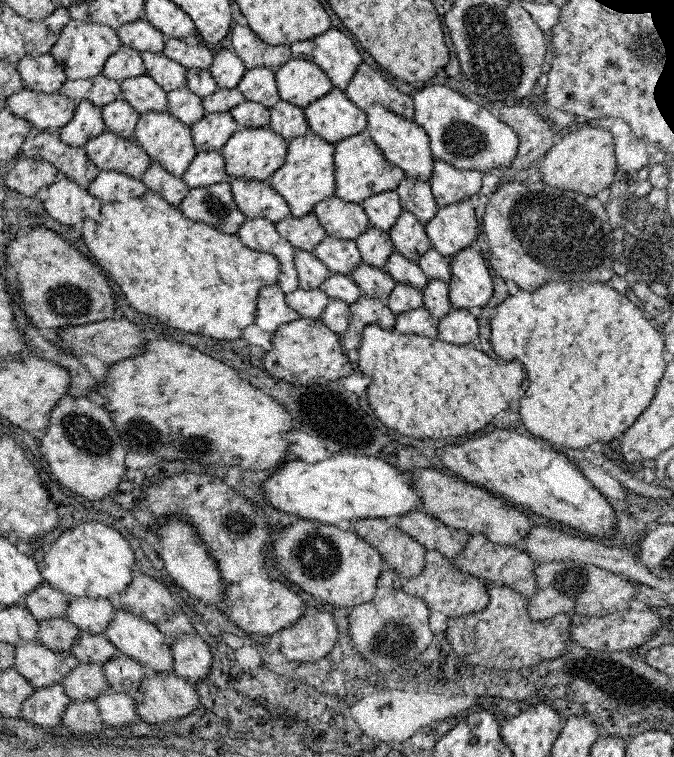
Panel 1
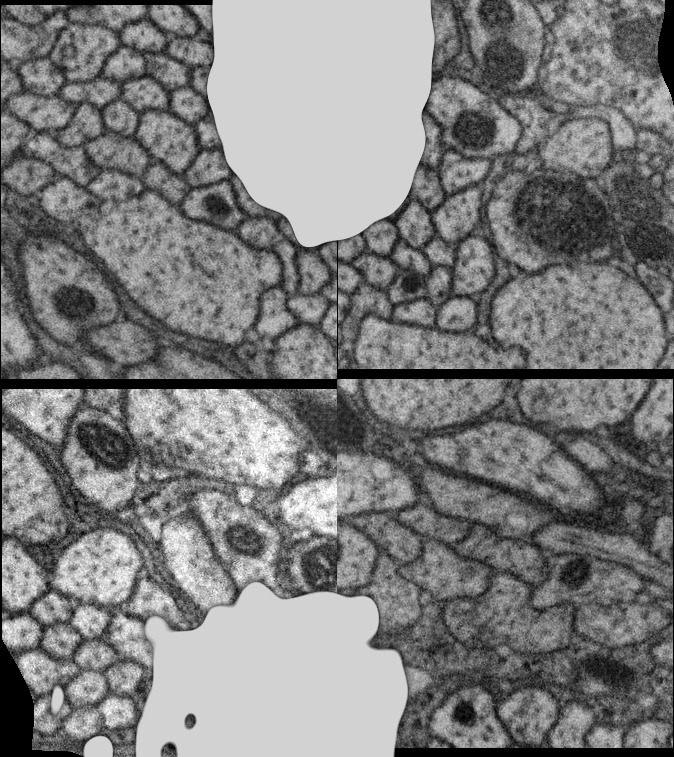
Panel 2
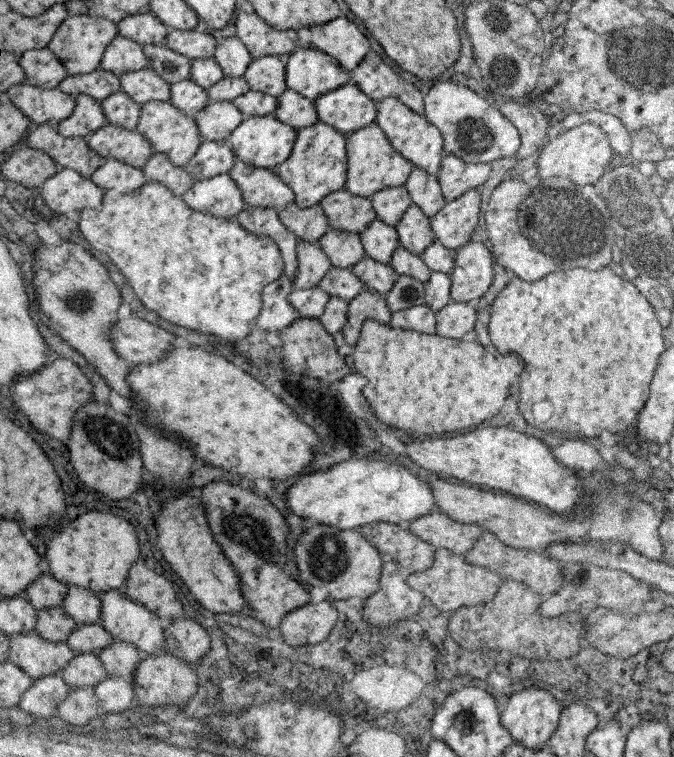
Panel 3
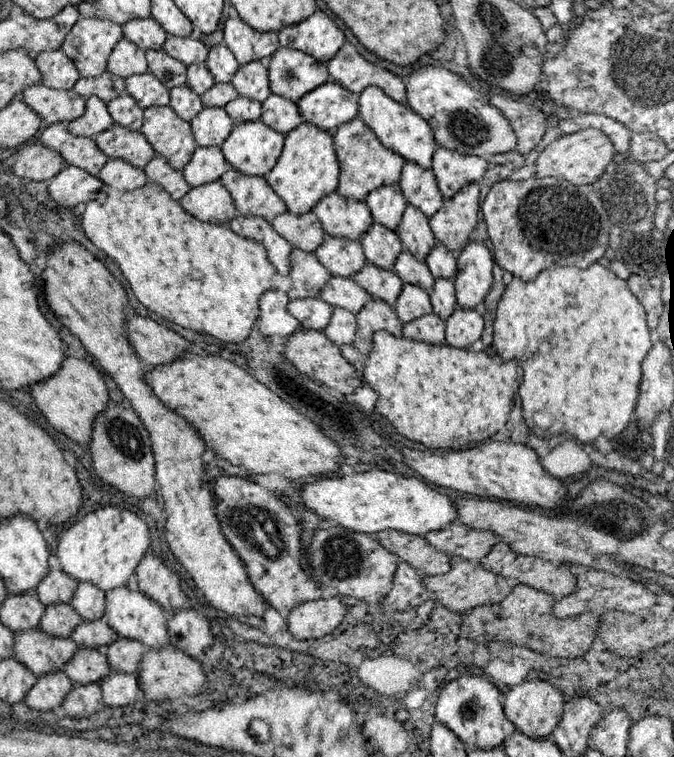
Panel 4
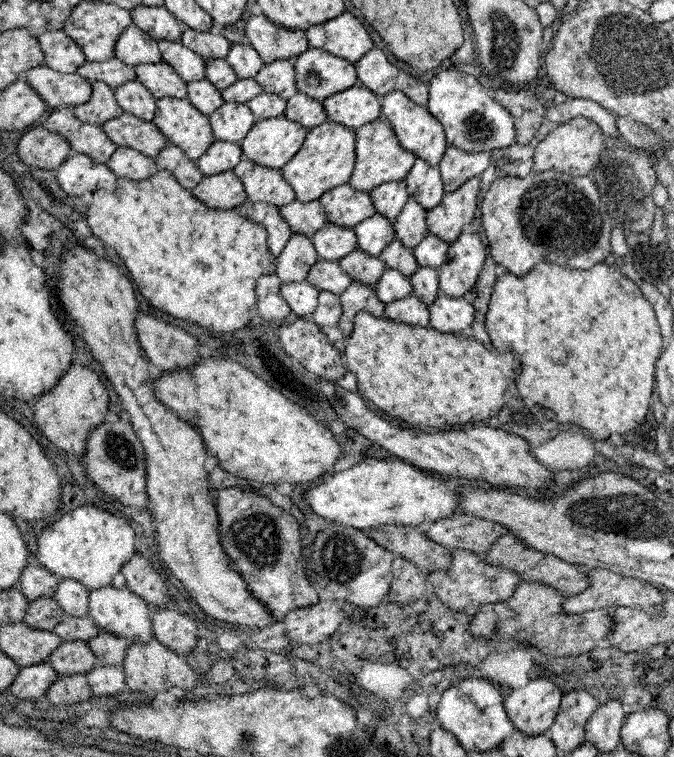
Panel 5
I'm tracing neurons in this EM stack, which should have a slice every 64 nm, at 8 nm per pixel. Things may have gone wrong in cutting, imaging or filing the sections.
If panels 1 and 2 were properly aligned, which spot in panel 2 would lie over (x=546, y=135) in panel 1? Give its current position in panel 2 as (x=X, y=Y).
(x=546, y=126)

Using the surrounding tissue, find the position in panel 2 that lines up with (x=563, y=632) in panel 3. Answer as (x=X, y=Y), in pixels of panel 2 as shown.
(x=562, y=622)

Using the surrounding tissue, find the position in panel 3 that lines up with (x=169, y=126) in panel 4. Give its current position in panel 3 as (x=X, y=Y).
(x=171, y=118)

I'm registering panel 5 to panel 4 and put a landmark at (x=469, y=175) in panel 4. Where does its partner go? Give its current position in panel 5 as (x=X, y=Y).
(x=472, y=175)

